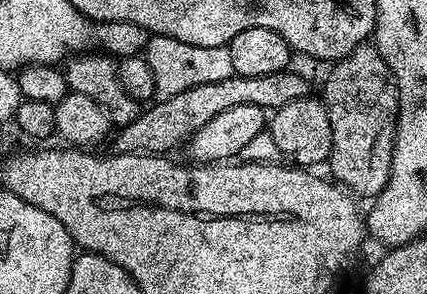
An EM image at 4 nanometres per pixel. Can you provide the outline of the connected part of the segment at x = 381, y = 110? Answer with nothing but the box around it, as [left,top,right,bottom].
[323,43,397,198]

